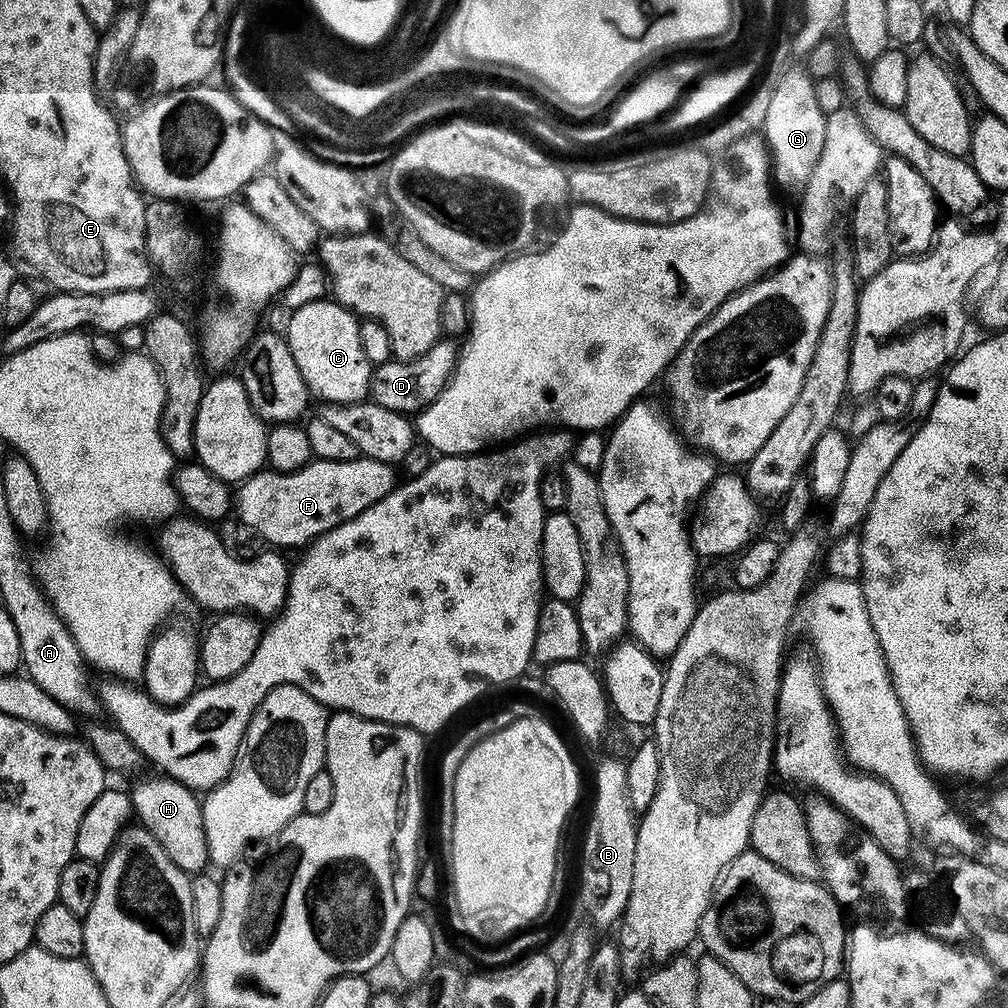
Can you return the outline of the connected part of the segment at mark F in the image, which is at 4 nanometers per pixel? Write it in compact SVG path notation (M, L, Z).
M361 454L357 455L354 460L322 460L319 458L313 458L308 461L306 466L302 466L293 472L273 472L271 470L261 470L259 472L255 472L249 480L243 481L243 483L235 489L234 512L237 512L237 514L240 515L240 520L246 527L253 528L253 530L256 531L266 543L268 543L265 545L275 546L280 550L285 550L284 548L296 548L295 550L300 550L311 544L317 536L321 536L330 530L334 530L342 522L346 522L358 514L362 514L362 510L366 510L370 506L374 506L374 502L378 502L382 498L386 498L386 494L390 494L392 489L397 487L398 479L396 480L396 470L397 469L393 467L393 465L388 464L385 461L376 461L372 457L366 457Z

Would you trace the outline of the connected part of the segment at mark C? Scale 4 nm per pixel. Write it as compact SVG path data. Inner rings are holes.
M323 298L291 309L286 341L309 393L320 402L355 404L369 395L373 365L362 354L360 325L348 309Z

